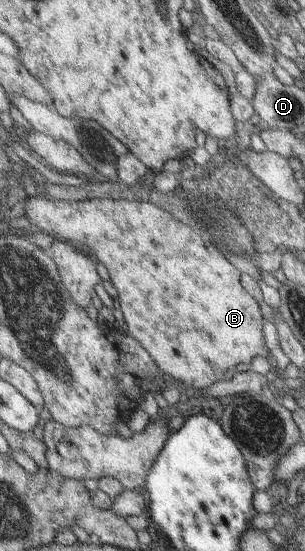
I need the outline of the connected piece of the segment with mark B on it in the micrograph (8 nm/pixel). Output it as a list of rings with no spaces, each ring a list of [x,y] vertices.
[[[49,197],[45,199],[30,199],[27,205],[24,205],[25,211],[29,211],[29,217],[33,220],[33,225],[36,230],[44,231],[47,234],[58,236],[67,241],[79,241],[96,253],[96,258],[100,260],[111,277],[111,281],[117,285],[118,297],[120,305],[124,312],[126,323],[128,324],[128,332],[133,339],[139,341],[139,345],[148,351],[155,361],[157,367],[161,369],[165,375],[177,379],[183,385],[189,387],[206,388],[211,387],[217,381],[223,381],[225,373],[231,371],[237,365],[250,365],[251,361],[259,355],[259,357],[267,356],[270,353],[267,349],[267,341],[265,340],[265,331],[263,331],[263,317],[259,311],[257,301],[245,291],[241,285],[241,272],[233,264],[231,264],[222,252],[217,251],[217,248],[212,243],[208,243],[205,237],[200,232],[197,232],[189,224],[182,222],[179,218],[173,217],[171,213],[163,207],[153,205],[152,203],[141,203],[139,201],[131,200],[113,200],[107,198],[95,198],[94,200],[53,200]]]

